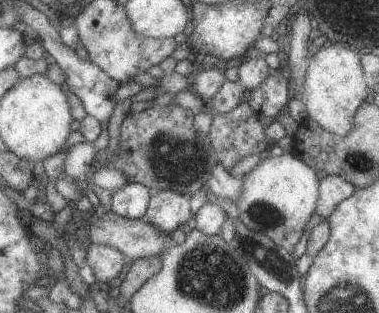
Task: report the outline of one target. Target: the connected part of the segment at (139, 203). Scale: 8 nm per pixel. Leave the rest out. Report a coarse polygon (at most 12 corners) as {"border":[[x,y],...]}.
{"border":[[129,183],[111,194],[111,210],[141,219],[149,190]]}

